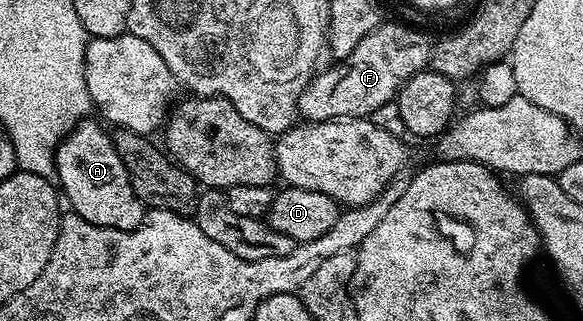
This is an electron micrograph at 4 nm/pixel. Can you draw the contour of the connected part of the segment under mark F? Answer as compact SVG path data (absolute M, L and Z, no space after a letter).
M379 23L348 57L331 62L331 67L319 70L310 84L304 88L298 98L298 115L307 123L326 123L329 119L365 119L372 114L378 106L395 102L399 89L406 84L408 77L418 71L427 70L430 66L430 53L432 39L422 31L409 27L406 23Z

